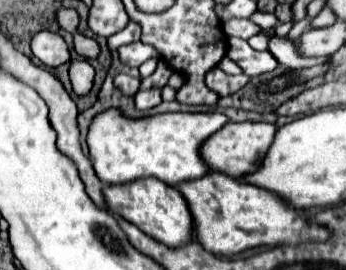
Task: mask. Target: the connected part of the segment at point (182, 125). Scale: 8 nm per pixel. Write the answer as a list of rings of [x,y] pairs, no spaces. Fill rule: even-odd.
[[[107,109],[99,113],[89,127],[89,155],[97,177],[105,185],[131,183],[153,175],[163,183],[177,187],[183,181],[211,173],[201,157],[201,145],[227,121],[229,119],[223,113],[163,113],[145,119],[123,119],[117,109]]]

